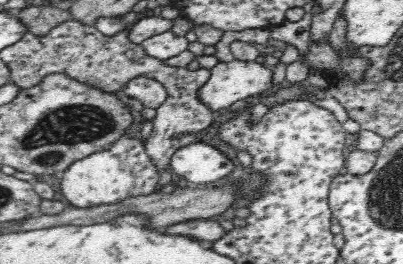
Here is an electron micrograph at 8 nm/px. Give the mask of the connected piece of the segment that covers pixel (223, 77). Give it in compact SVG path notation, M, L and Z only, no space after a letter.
M235 59L233 62L219 62L211 69L210 79L201 89L198 89L198 101L206 103L206 107L210 107L210 111L229 108L236 102L257 97L277 87L272 86L273 74L271 68L265 64L258 64L256 61L243 62Z

